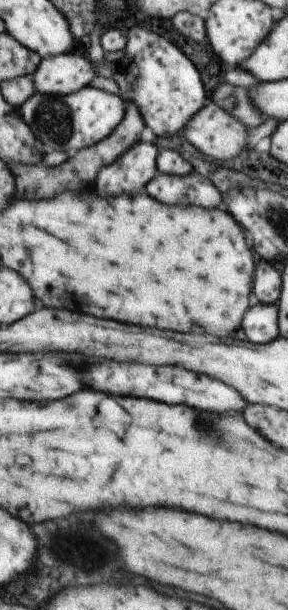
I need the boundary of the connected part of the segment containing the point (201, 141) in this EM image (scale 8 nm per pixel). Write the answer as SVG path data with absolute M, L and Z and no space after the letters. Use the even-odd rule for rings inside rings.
M212 100L185 124L184 137L206 158L225 161L247 148L247 130L247 126Z

